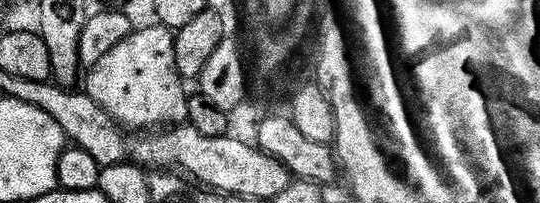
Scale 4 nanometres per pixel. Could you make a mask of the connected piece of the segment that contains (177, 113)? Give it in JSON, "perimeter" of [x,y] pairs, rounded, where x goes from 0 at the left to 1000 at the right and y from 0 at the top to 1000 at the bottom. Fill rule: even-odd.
{"perimeter":[[[296,123],[256,128],[241,172],[228,182],[220,222],[206,222],[198,261],[183,276],[163,335],[154,443],[176,517],[189,532],[211,611],[231,635],[291,635],[300,616],[320,616],[343,562],[344,453],[335,453],[339,394],[324,340],[320,153]]]}

